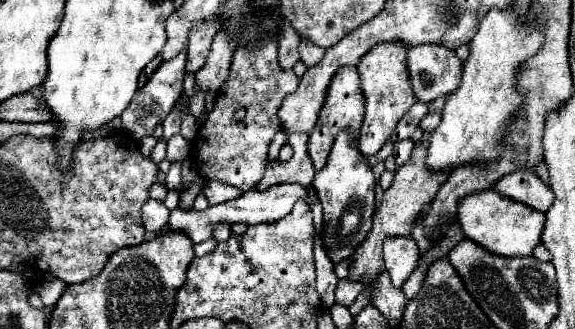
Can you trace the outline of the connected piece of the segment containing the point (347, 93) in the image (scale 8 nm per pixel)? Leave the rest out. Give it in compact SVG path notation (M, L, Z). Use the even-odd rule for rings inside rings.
M339 68L339 72L333 76L331 84L329 84L329 94L325 96L325 104L321 108L321 114L319 114L319 120L317 120L317 126L315 130L311 132L309 136L309 156L315 164L317 170L321 170L327 162L327 156L331 152L331 146L333 146L333 140L335 136L345 130L345 128L351 128L353 136L359 136L359 128L361 128L361 116L365 112L365 94L361 92L361 78L357 76L357 68Z

